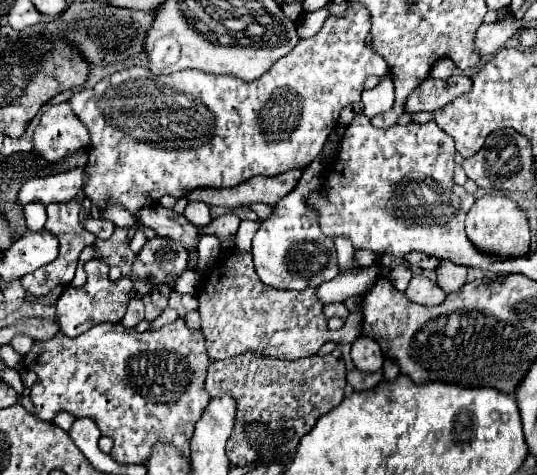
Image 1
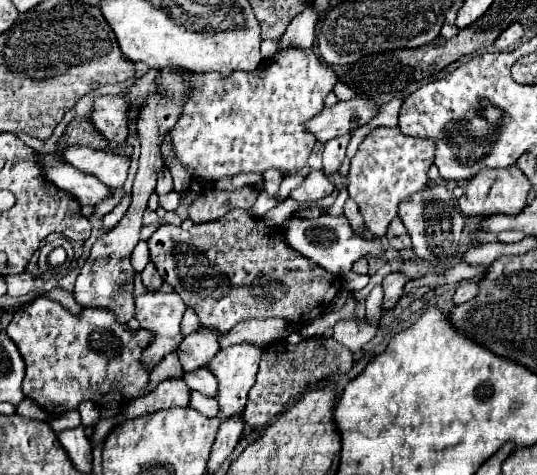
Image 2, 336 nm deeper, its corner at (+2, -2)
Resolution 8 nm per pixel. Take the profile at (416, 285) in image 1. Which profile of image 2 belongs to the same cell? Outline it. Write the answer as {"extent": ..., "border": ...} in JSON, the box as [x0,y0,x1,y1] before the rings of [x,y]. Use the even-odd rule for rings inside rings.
{"extent":[452,281,478,305],"border":[[[466,281],[466,283],[462,283],[462,285],[458,287],[458,291],[454,293],[452,303],[454,303],[454,305],[466,303],[466,301],[472,299],[476,293],[478,293],[478,285],[476,285],[476,281]]]}

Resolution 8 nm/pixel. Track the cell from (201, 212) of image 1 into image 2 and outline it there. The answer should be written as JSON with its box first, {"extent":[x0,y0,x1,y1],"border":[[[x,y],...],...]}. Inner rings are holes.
{"extent":[160,191,180,211],"border":[[[170,191],[170,193],[166,193],[164,197],[162,197],[162,203],[160,203],[166,211],[176,211],[178,209],[178,205],[180,205],[180,193],[176,193],[176,191]]]}

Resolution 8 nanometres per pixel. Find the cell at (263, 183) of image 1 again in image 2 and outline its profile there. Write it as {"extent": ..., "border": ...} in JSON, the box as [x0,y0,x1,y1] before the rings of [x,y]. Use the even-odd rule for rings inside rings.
{"extent":[290,171,334,203],"border":[[[310,171],[300,187],[292,189],[290,199],[298,203],[312,203],[316,199],[322,199],[334,191],[334,185],[328,181],[328,177],[322,171]]]}

